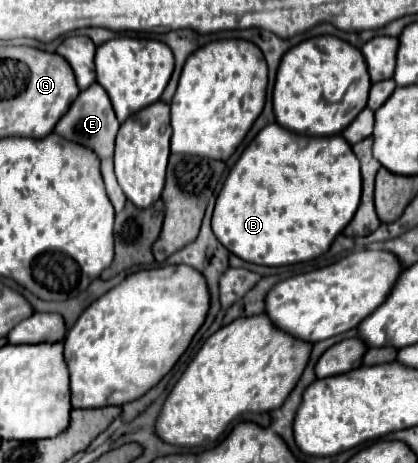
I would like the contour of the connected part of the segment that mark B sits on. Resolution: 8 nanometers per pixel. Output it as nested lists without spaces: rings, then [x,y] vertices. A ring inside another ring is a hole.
[[[267,124],[231,168],[215,204],[213,234],[245,262],[287,266],[325,254],[361,200],[359,160],[343,136],[309,138]]]

